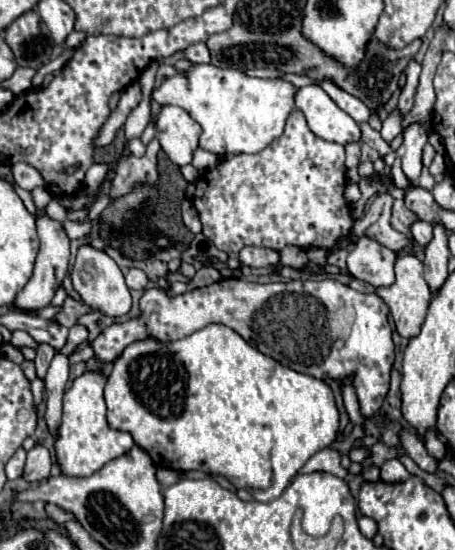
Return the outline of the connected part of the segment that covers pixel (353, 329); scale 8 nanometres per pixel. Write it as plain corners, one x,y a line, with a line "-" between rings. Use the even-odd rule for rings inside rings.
223,279
183,295
169,295
167,287
145,289
139,309
141,317
113,323
91,341
97,361
113,363
127,345
141,339
163,343
177,341
209,323
221,323
239,333
263,355
297,373
323,381
333,379
339,385
343,385
347,377
353,377
353,387
365,419
371,419
383,407
387,397
395,345
387,321
389,307
375,293
359,293
335,279
295,279
289,283
267,285
243,279

